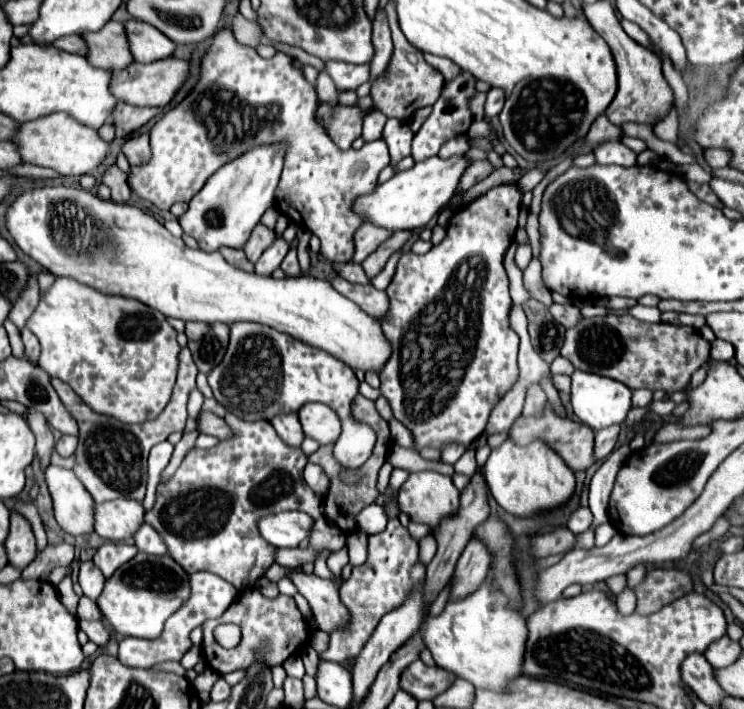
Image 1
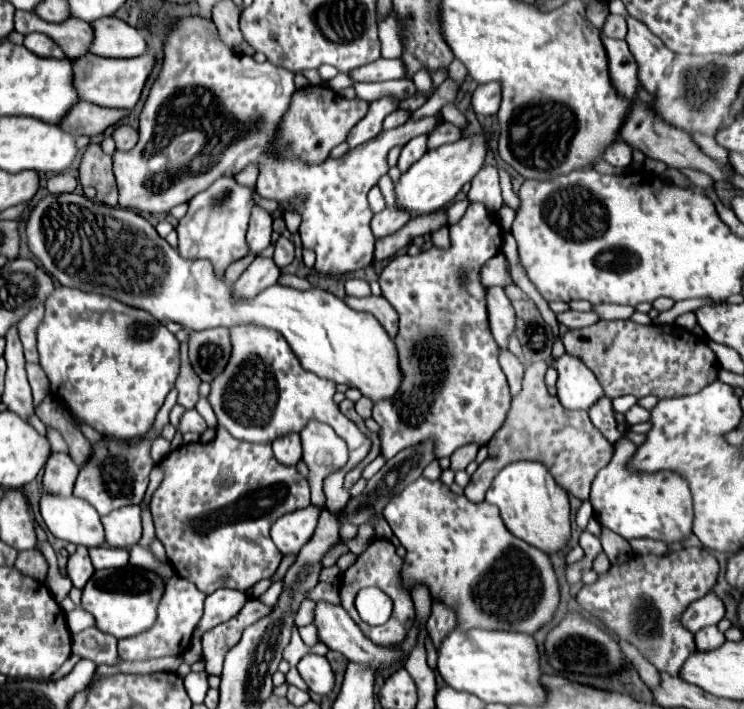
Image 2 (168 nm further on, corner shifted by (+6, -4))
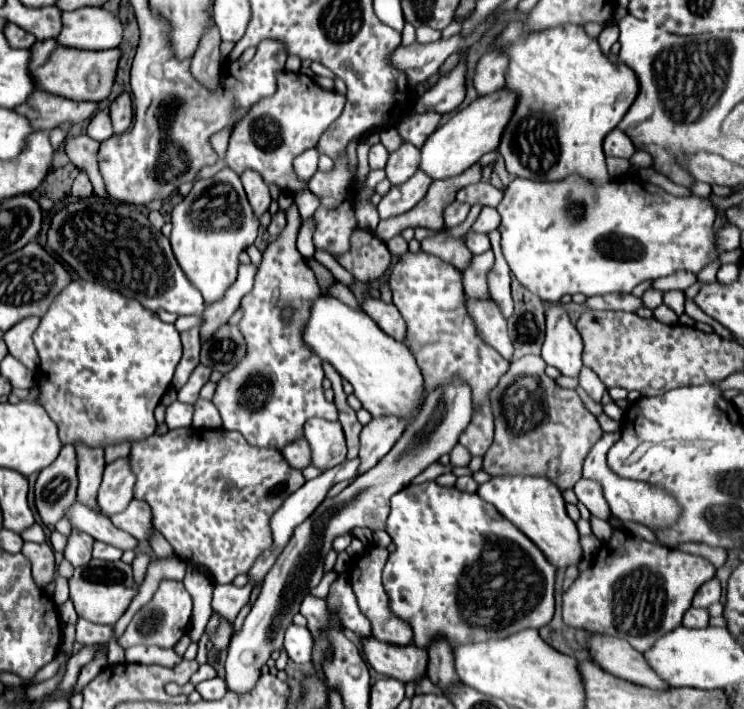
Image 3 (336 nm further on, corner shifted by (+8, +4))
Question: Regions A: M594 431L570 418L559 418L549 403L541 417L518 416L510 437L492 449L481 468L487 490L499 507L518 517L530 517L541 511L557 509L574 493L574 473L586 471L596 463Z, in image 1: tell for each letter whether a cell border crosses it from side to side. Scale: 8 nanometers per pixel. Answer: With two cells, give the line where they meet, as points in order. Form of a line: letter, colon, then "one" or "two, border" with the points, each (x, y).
A: two, border (509, 437), (518, 444), (528, 444), (535, 438), (543, 439), (573, 473)

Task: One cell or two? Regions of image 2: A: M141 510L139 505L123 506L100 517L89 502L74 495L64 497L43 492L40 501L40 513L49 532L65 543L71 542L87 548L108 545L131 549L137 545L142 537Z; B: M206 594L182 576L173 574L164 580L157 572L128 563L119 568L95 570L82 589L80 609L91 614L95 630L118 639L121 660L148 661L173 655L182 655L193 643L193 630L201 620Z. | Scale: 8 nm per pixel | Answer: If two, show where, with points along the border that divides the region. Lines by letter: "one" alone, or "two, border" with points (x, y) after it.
A: two, border (101, 517), (100, 521), (106, 544)
B: two, border (166, 580), (163, 594), (156, 607), (156, 617), (152, 626), (138, 634), (118, 639)

